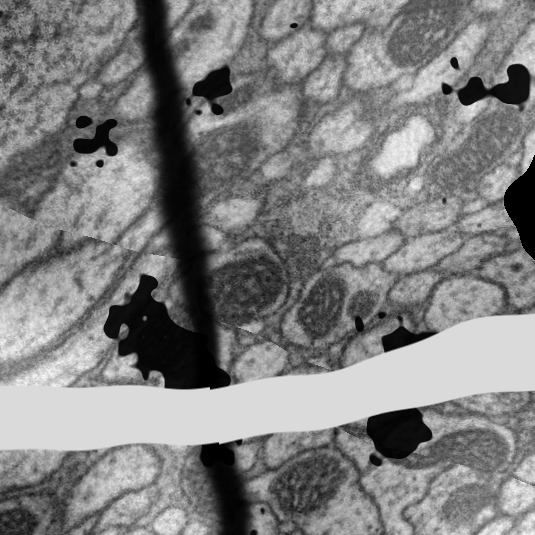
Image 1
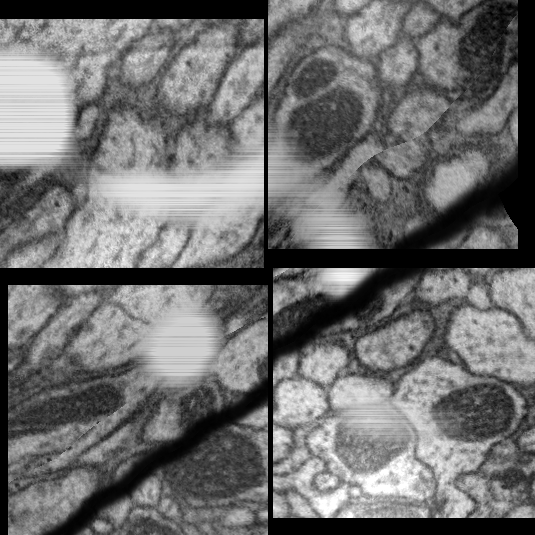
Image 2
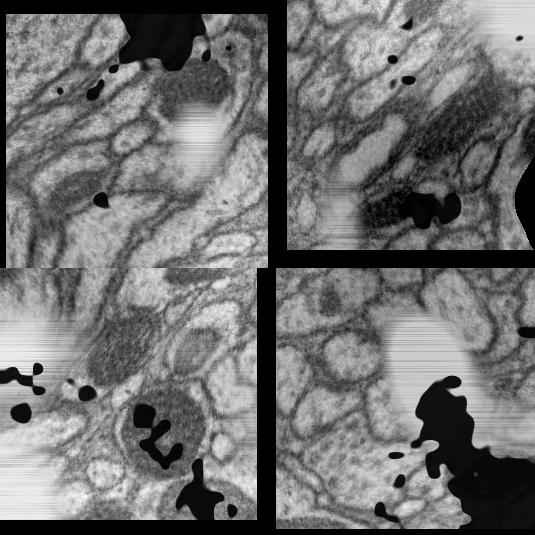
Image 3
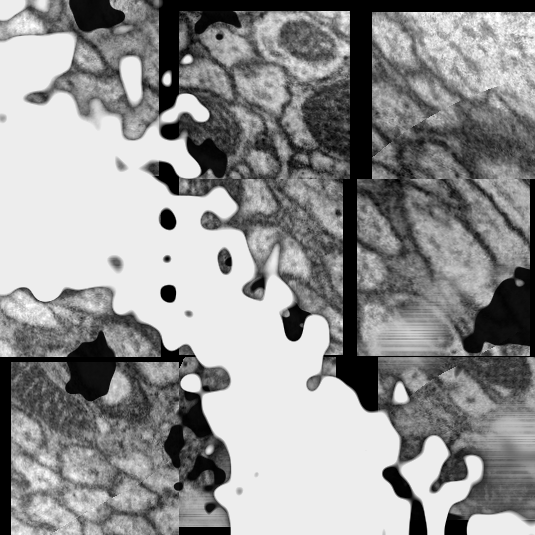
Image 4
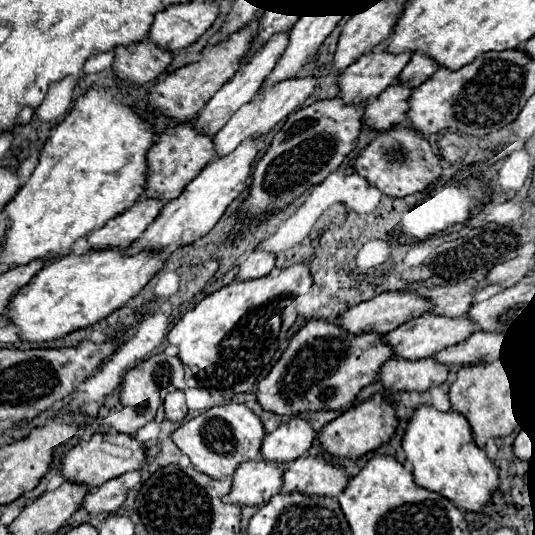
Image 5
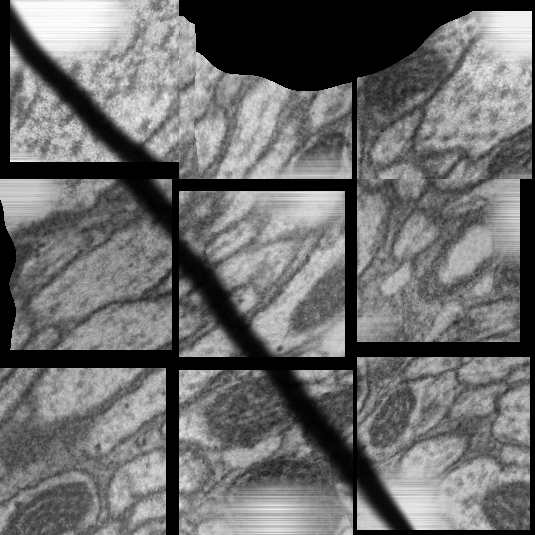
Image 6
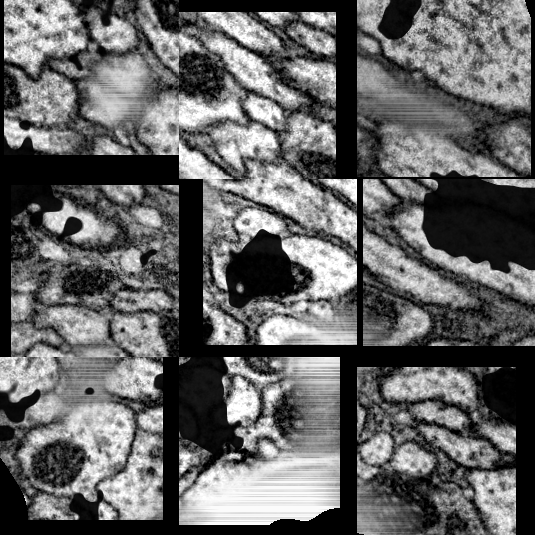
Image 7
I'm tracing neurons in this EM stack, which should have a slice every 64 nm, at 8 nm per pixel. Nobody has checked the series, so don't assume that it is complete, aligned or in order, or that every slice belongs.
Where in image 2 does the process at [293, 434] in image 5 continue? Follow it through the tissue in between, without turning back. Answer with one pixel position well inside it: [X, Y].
[328, 358]

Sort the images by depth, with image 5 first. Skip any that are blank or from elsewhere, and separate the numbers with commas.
5, 2, 4, 1, 6, 7, 3

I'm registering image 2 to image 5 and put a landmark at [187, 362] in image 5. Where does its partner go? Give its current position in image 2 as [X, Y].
[230, 385]

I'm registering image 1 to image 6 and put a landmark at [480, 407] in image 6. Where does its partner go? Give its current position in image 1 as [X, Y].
[410, 301]

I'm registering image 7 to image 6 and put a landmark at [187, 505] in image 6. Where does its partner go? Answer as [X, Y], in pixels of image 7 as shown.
[395, 414]

